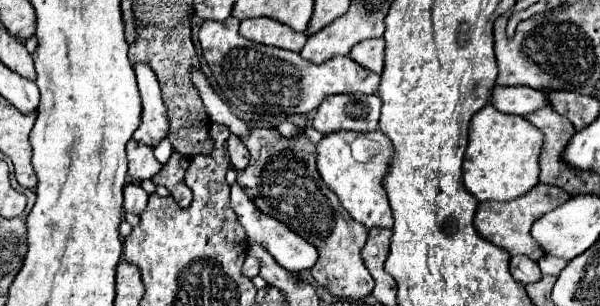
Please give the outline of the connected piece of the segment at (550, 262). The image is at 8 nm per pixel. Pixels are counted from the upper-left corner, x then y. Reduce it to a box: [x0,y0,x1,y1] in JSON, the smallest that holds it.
[538,256,568,277]

